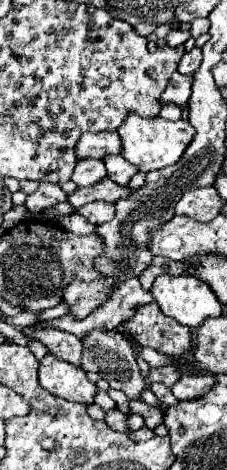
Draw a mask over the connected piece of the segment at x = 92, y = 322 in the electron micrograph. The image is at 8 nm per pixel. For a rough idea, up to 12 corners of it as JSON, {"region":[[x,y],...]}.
{"region":[[129,278],[91,316],[41,322],[79,338],[95,328],[111,332],[137,306],[153,302],[137,278]]}

